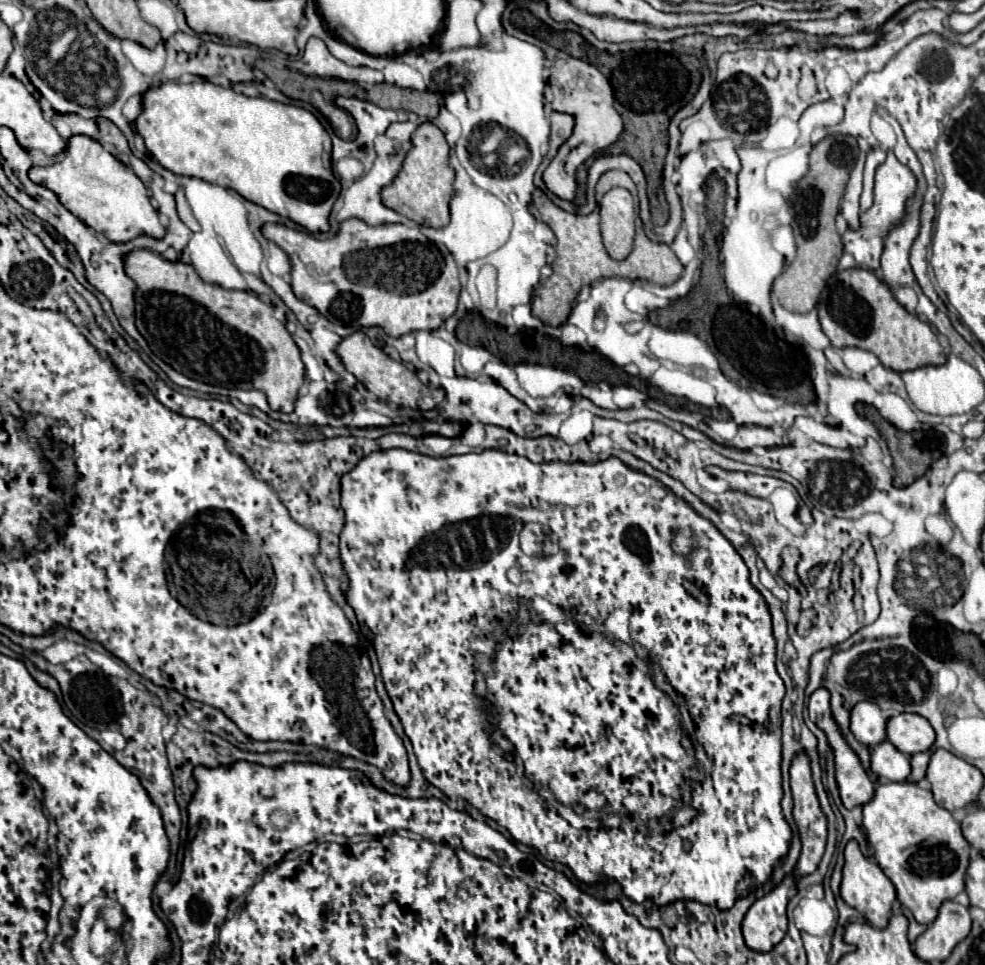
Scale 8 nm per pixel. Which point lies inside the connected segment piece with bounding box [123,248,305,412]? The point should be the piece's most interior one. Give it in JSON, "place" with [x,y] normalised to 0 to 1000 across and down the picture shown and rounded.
{"place":[232,350]}

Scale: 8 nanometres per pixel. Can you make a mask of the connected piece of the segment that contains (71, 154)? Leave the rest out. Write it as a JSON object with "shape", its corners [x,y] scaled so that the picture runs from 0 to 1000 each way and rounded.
{"shape":[[[72,141],[66,162],[52,172],[34,172],[29,184],[58,201],[60,209],[98,242],[105,242],[115,251],[129,251],[143,242],[165,247],[168,236],[161,230],[161,222],[151,209],[149,195],[137,182],[133,174],[115,164],[101,147],[86,141]]]}

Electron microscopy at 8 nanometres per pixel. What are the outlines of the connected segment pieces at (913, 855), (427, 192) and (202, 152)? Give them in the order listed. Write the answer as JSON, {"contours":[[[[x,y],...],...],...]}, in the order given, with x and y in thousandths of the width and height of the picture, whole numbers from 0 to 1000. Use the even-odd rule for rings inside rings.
{"contours":[[[[898,810],[892,812],[884,831],[876,835],[876,860],[886,877],[892,899],[907,914],[913,924],[911,931],[921,939],[933,958],[945,958],[951,951],[951,943],[959,933],[968,933],[980,922],[980,902],[984,899],[984,873],[976,864],[976,856],[968,844],[951,835],[945,819],[933,817],[929,810]]],[[[427,128],[417,143],[417,155],[411,164],[411,170],[405,182],[387,199],[387,209],[397,218],[413,224],[425,234],[450,236],[456,232],[456,209],[462,201],[460,189],[462,180],[456,174],[456,149],[452,147],[450,137],[442,128]]],[[[163,85],[145,97],[145,116],[137,124],[137,135],[147,145],[149,155],[176,180],[235,195],[249,207],[293,226],[314,240],[334,238],[334,220],[344,203],[344,187],[336,176],[336,143],[316,116],[267,99],[253,102],[214,85]]]]}

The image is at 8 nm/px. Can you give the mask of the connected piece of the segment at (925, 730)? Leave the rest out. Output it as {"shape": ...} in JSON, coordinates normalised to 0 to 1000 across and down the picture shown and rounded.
{"shape":[[[913,740],[901,748],[901,767],[917,781],[939,779],[949,769],[949,756],[941,744],[933,740]]]}

